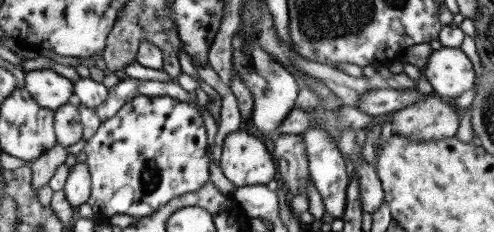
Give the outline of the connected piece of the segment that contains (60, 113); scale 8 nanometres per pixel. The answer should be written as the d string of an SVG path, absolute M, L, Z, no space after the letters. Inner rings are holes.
M73 101L66 102L56 108L52 122L56 142L64 147L81 140L82 125L79 123L77 105Z

